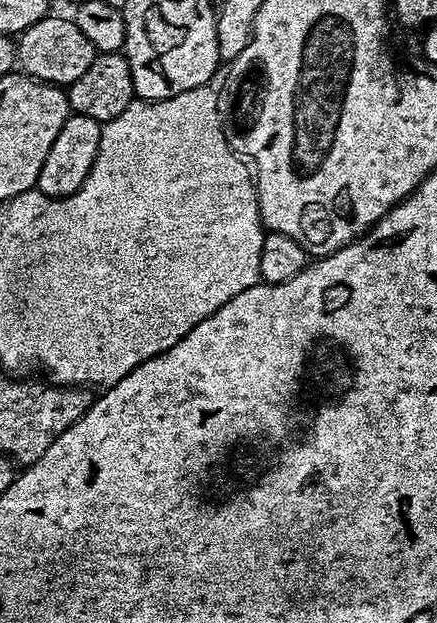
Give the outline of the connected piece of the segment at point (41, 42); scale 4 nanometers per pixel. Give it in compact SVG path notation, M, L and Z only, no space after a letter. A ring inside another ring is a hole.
M48 17L37 21L29 29L25 29L17 39L17 63L22 74L31 76L41 83L70 85L93 65L97 52L89 37L77 29L74 18L54 19Z

